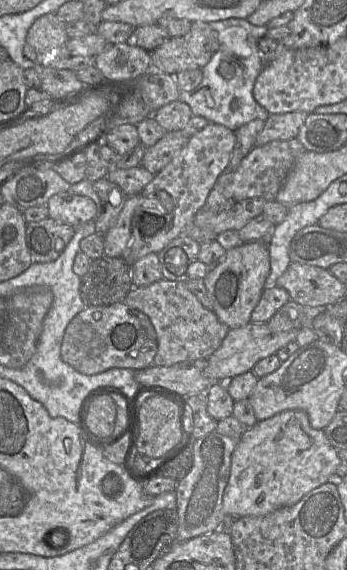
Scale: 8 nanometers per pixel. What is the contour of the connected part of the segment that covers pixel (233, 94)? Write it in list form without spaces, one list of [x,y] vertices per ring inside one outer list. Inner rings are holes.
[[[240,18],[213,21],[209,25],[218,33],[219,49],[202,68],[200,84],[191,91],[180,90],[178,100],[189,105],[194,116],[204,117],[209,123],[217,123],[233,131],[254,119],[266,120],[269,113],[254,99],[253,87],[262,70],[258,42],[267,33],[267,26],[255,26]],[[204,88],[210,91],[213,107],[206,103]]]

